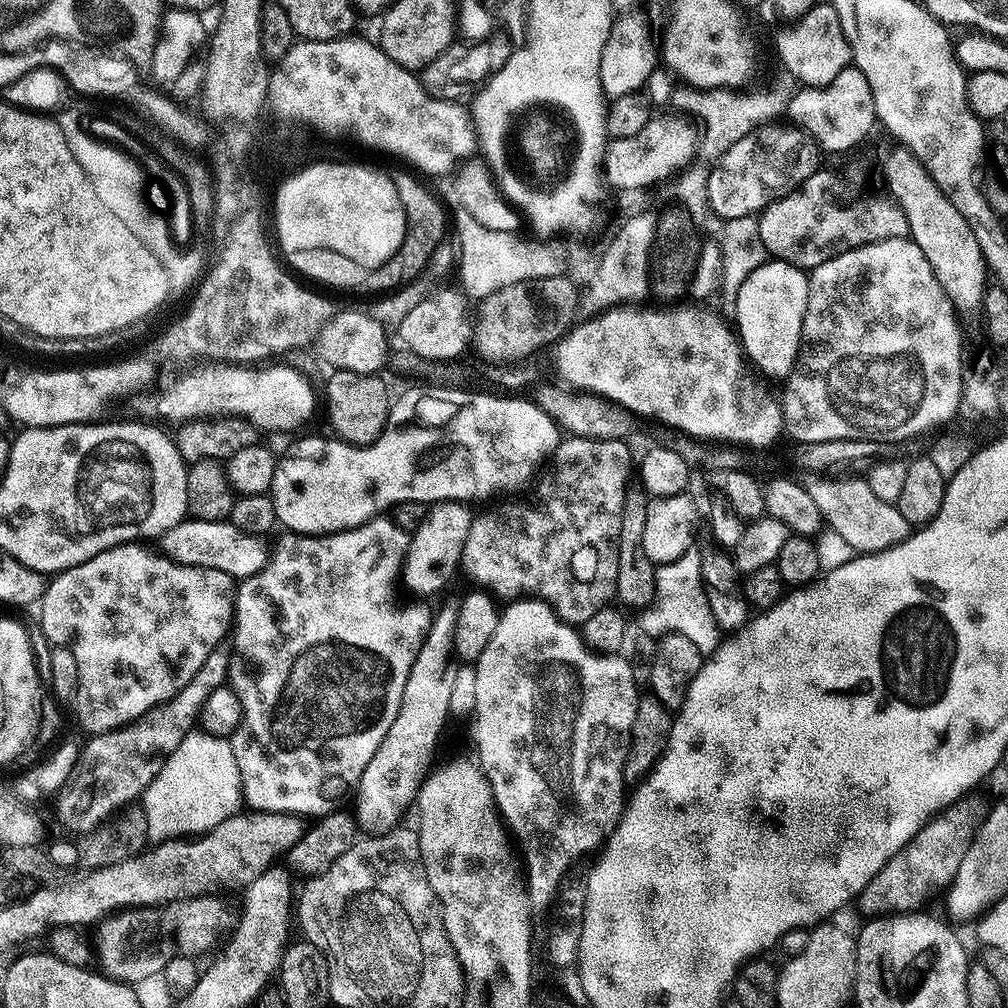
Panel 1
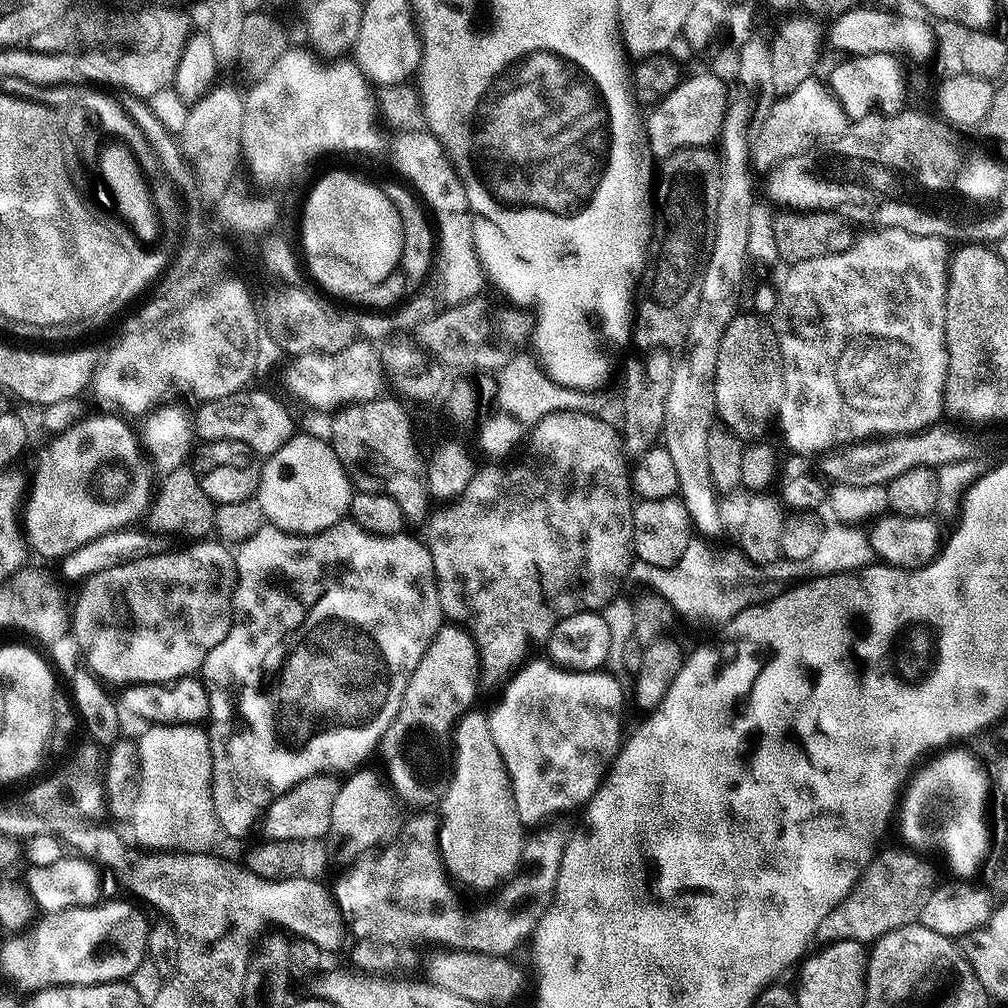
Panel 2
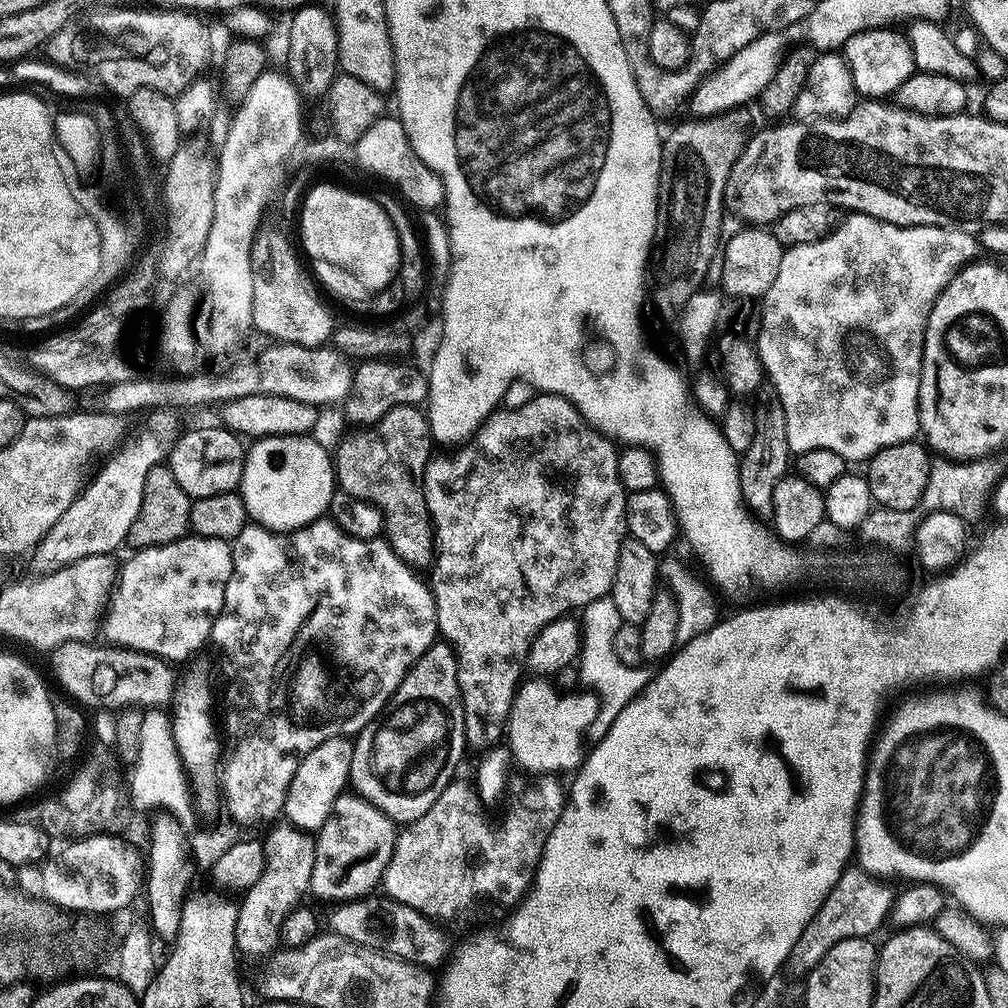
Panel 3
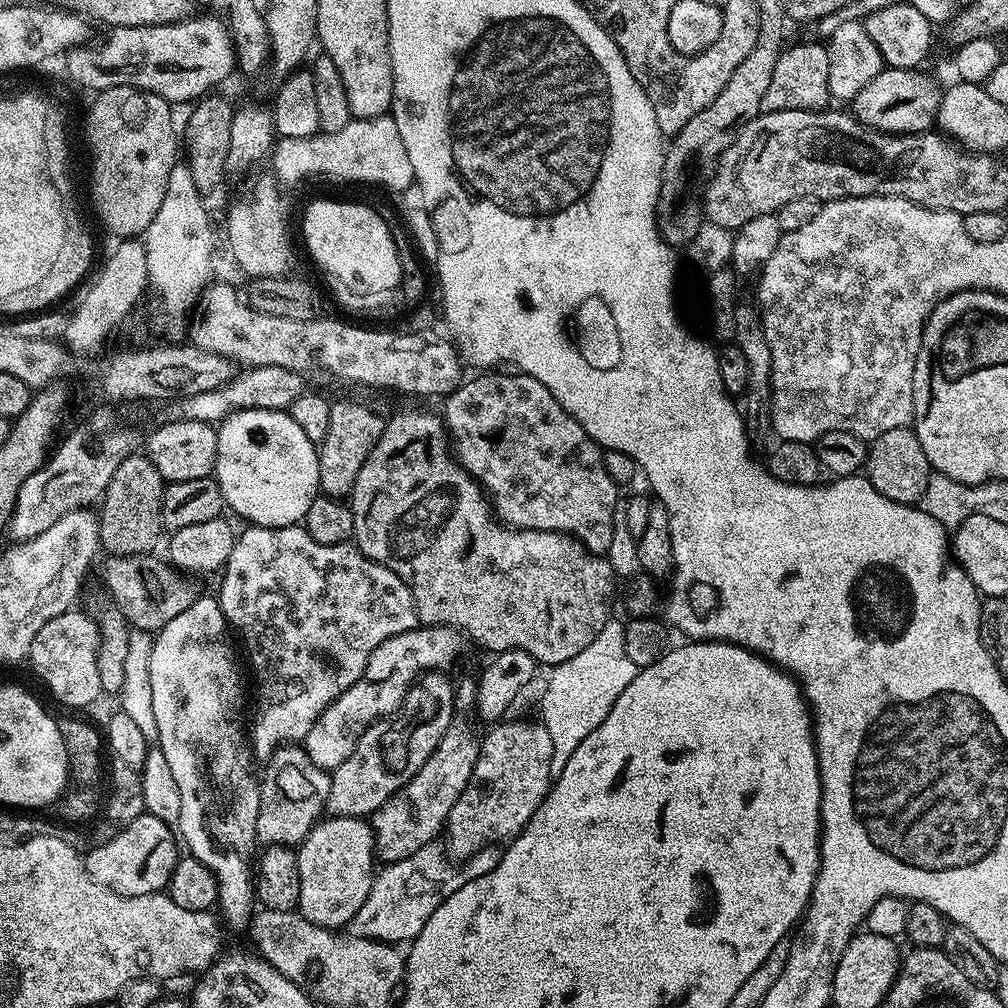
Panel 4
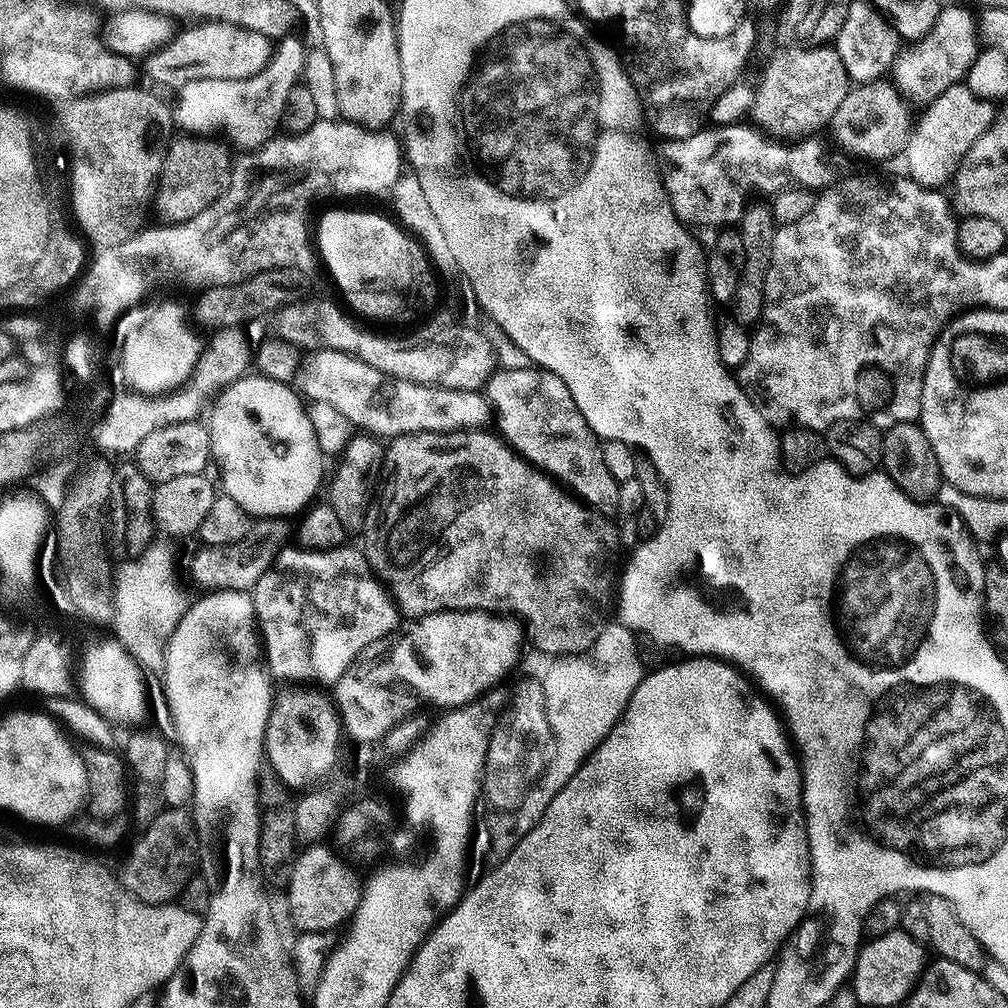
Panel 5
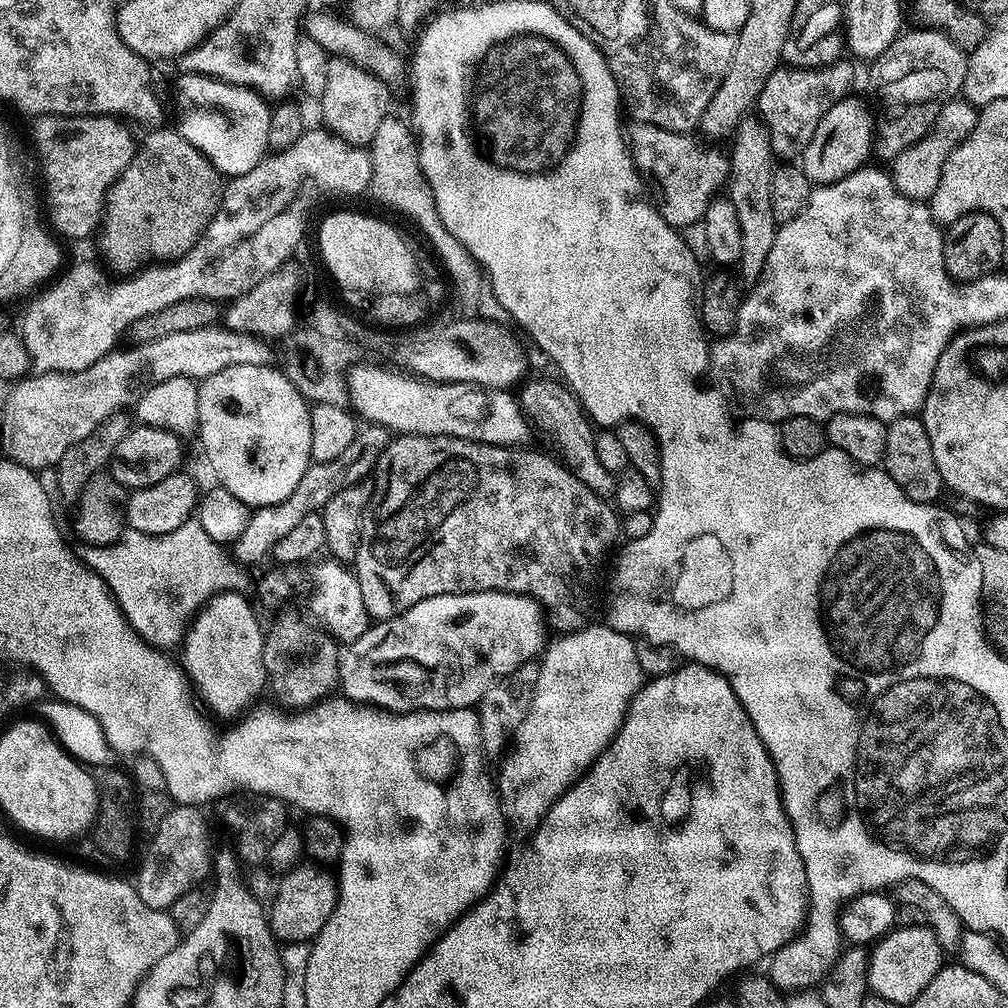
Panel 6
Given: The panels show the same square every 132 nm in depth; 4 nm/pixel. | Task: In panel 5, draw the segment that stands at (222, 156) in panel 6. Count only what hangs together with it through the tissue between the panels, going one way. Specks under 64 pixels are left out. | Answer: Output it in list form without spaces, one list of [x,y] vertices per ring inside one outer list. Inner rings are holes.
[[[289,34],[275,41],[272,56],[265,62],[260,72],[250,78],[237,80],[191,80],[178,90],[180,96],[174,100],[174,124],[177,129],[188,134],[220,134],[225,132],[240,150],[260,148],[265,142],[277,135],[282,124],[284,103],[294,85],[301,83],[304,74],[304,63],[308,57],[306,44],[295,40],[295,35]]]

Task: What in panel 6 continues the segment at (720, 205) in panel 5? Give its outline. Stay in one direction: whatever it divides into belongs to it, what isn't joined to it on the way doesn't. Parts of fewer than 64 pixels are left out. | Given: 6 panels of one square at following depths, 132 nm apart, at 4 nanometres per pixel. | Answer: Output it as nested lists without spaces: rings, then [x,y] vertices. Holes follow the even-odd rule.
[[[632,122],[627,125],[626,139],[632,153],[632,161],[642,177],[643,183],[652,191],[651,199],[671,228],[683,230],[688,224],[699,224],[704,219],[708,205],[721,195],[722,189],[730,179],[730,160],[720,148],[711,148],[703,139],[695,140],[695,135],[671,132],[653,124]]]

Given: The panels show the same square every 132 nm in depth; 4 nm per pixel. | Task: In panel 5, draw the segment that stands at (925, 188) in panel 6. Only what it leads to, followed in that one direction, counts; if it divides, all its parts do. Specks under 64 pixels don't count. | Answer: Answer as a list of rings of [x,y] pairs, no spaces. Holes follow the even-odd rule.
[[[961,82],[950,86],[938,98],[927,101],[924,113],[912,125],[912,133],[902,153],[902,161],[908,167],[907,175],[923,188],[943,189],[955,177],[956,169],[982,134],[986,134],[996,119],[997,109],[993,101],[983,100]]]

